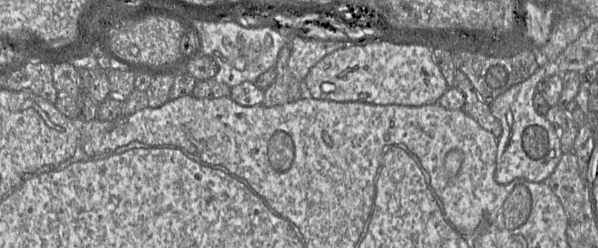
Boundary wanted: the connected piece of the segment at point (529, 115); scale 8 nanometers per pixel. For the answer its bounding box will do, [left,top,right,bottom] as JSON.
[490,69,563,184]

